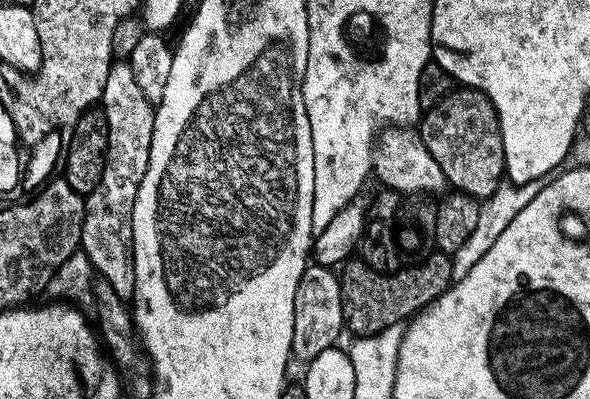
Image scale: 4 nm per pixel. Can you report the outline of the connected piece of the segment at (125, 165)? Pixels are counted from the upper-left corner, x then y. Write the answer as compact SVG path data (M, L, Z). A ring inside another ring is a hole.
M127 62L112 63L105 78L101 107L107 119L109 150L101 182L85 200L81 250L102 279L110 282L115 289L131 290L135 286L135 265L131 259L133 202L149 166L155 108L141 92L137 74L133 74Z

